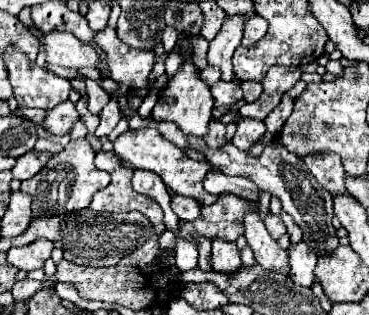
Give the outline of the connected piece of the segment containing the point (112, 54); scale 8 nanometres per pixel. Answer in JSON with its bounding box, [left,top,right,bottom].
[94,26,156,94]

